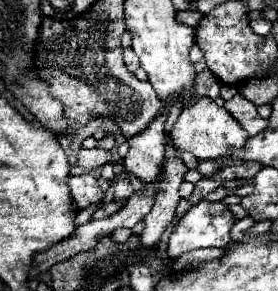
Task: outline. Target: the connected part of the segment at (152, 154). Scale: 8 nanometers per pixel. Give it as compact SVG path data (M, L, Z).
M162 114L156 118L142 134L136 134L128 138L130 152L124 158L124 168L126 172L134 174L140 182L156 182L160 176L162 168L160 164L164 162L164 122L166 116Z

